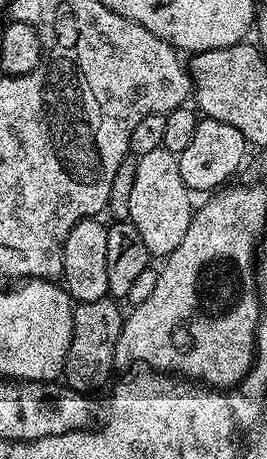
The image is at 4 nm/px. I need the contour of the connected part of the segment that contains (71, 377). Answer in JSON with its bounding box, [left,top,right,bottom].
[64,300,124,394]

